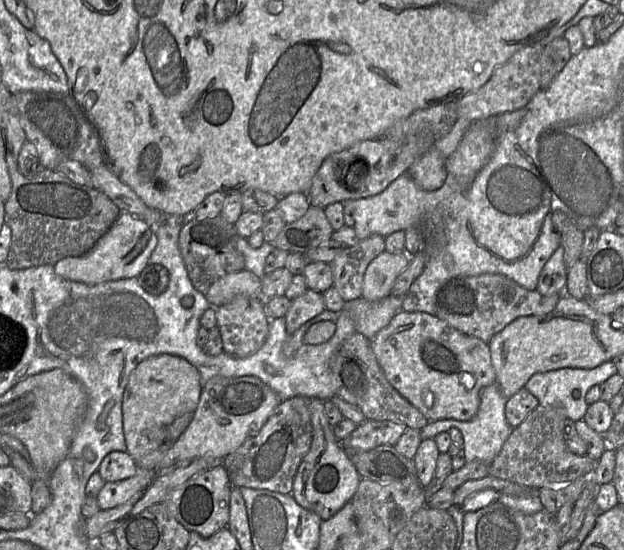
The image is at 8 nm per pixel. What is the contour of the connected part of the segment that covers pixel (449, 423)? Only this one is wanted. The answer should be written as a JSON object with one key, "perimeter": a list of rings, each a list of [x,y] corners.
{"perimeter":[[[497,383],[483,388],[480,391],[480,406],[476,416],[470,421],[457,421],[453,419],[444,419],[429,422],[427,426],[420,430],[421,440],[433,439],[441,432],[448,432],[451,428],[458,429],[464,439],[463,455],[466,462],[480,460],[490,463],[500,452],[503,444],[513,431],[513,427],[507,422],[505,417],[505,406],[507,402]]]}

